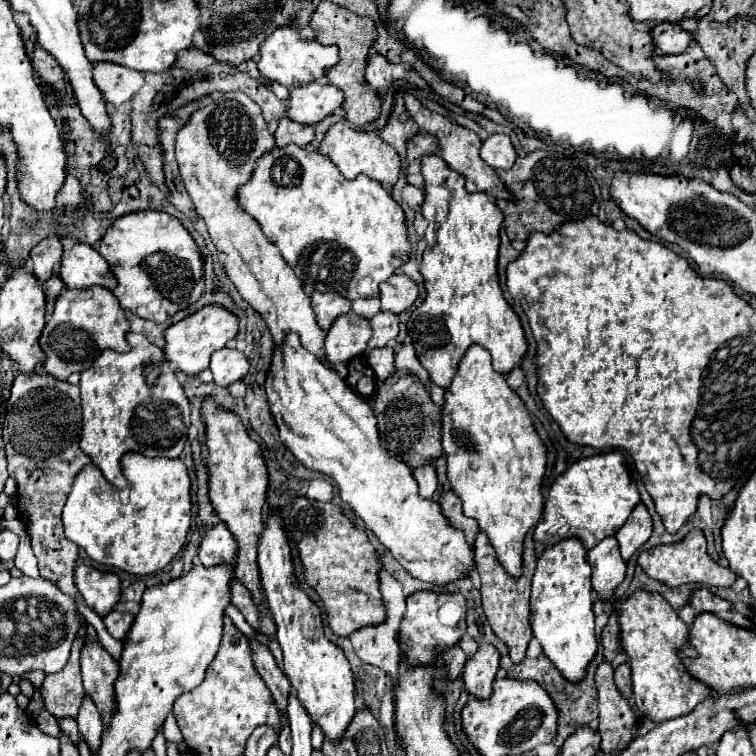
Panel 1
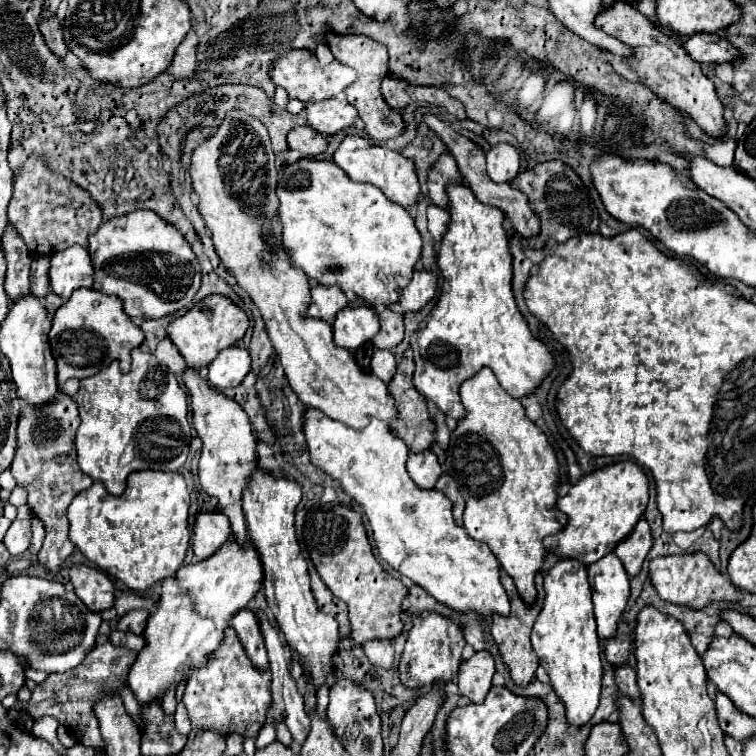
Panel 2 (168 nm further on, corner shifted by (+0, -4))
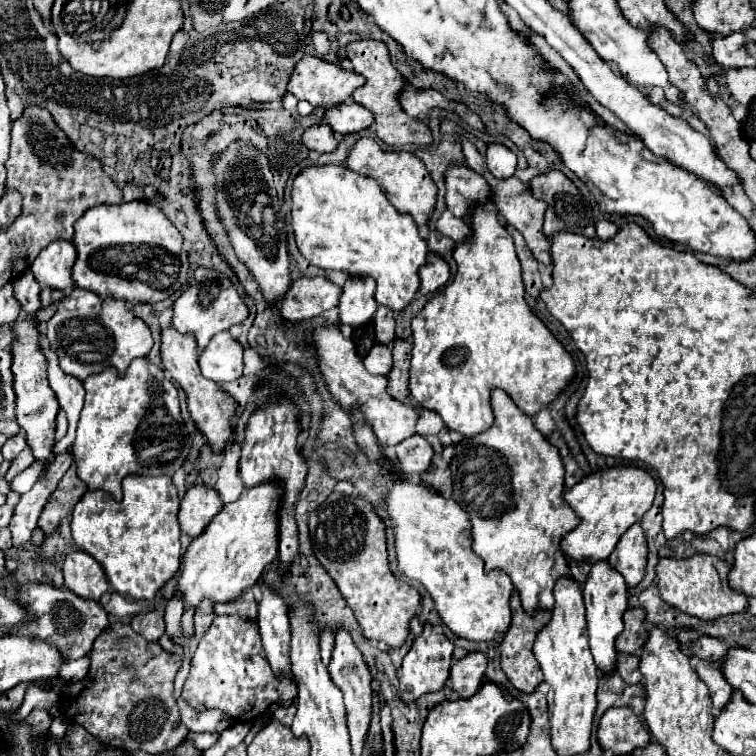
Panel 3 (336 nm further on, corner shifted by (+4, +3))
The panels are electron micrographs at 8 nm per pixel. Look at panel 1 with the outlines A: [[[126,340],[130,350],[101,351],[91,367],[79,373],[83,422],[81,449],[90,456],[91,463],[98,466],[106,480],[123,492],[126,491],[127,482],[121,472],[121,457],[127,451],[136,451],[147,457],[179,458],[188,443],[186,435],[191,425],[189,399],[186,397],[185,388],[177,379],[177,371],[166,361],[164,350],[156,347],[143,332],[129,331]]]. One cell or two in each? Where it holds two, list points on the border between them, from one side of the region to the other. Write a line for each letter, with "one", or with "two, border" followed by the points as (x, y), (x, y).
A: one

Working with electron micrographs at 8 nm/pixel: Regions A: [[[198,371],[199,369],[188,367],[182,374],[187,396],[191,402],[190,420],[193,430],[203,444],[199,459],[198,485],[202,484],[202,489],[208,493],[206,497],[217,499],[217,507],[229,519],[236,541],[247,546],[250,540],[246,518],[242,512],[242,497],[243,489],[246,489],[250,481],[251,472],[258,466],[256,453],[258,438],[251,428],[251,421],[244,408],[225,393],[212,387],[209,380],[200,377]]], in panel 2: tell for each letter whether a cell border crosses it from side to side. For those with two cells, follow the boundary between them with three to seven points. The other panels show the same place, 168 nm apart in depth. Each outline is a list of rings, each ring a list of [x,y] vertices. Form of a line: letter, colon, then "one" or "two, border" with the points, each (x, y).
A: one

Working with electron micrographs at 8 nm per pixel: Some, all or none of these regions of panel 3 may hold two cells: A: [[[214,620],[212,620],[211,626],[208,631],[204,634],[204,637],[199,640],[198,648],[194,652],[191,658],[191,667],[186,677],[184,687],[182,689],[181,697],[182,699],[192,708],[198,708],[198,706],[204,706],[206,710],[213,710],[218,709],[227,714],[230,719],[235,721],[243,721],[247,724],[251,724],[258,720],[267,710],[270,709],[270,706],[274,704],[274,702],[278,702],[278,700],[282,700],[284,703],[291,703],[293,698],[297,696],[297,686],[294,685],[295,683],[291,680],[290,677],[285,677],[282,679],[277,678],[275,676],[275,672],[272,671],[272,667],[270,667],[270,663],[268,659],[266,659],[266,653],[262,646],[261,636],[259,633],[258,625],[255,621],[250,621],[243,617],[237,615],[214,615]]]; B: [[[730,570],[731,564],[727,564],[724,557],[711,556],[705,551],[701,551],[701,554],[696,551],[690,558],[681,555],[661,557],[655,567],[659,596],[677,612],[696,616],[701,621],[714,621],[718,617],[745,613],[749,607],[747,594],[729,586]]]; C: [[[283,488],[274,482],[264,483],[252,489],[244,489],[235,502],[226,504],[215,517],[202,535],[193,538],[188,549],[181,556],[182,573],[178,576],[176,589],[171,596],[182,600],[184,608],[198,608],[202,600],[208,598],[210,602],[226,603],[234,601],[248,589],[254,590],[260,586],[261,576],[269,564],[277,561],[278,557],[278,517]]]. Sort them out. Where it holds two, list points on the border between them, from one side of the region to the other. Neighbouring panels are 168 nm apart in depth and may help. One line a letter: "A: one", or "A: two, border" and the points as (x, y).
A: one
B: one
C: one

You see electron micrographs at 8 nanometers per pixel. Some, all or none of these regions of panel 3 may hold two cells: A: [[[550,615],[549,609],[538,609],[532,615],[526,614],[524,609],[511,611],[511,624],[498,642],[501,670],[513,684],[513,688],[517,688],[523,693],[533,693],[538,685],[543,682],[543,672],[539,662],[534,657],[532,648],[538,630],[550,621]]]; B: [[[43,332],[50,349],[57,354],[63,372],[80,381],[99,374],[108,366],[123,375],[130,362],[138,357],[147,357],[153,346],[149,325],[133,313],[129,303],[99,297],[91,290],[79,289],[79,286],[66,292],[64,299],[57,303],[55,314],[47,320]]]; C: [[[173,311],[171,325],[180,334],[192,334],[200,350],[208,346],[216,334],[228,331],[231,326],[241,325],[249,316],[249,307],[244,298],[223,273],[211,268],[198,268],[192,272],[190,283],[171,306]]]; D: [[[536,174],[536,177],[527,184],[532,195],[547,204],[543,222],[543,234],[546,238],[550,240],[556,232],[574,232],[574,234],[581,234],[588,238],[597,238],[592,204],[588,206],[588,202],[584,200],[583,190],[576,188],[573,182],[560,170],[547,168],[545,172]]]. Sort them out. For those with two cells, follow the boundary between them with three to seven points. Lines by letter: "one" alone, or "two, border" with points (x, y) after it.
A: one
B: one
C: one
D: one

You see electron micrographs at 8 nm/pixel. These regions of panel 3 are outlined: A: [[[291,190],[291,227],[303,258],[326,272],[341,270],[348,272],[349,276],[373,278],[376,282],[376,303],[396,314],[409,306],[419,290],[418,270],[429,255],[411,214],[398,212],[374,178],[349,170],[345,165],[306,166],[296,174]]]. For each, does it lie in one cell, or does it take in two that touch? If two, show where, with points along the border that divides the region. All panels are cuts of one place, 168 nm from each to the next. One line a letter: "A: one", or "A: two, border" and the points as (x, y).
A: one

